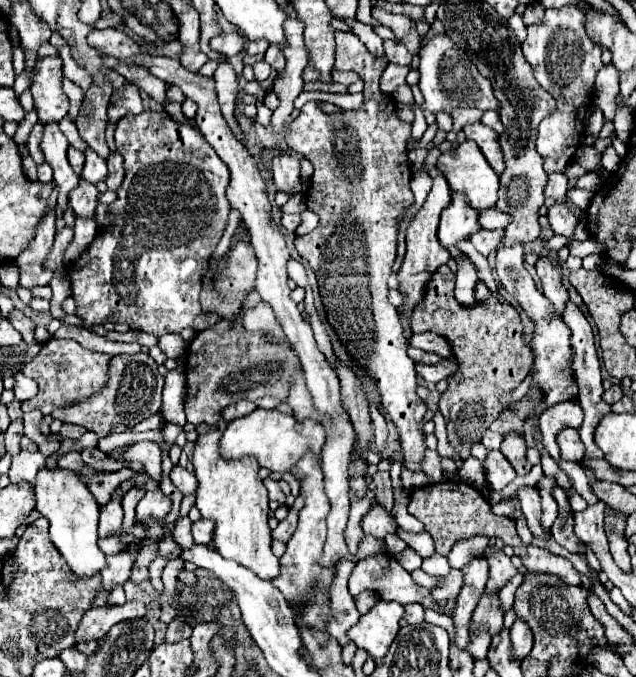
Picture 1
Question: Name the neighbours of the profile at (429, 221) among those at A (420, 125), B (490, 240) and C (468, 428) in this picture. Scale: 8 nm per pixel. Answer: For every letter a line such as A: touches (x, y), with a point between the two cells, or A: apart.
A: apart
B: apart
C: touches (426, 288)

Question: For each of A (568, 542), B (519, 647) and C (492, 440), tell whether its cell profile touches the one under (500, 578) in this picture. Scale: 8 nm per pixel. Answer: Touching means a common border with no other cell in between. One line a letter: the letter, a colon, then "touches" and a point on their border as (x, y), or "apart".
A: apart
B: apart
C: apart

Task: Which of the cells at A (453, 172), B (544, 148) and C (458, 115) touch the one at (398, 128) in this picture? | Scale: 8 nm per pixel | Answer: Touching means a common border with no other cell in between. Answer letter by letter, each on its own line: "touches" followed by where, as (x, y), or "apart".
A: apart
B: apart
C: apart

